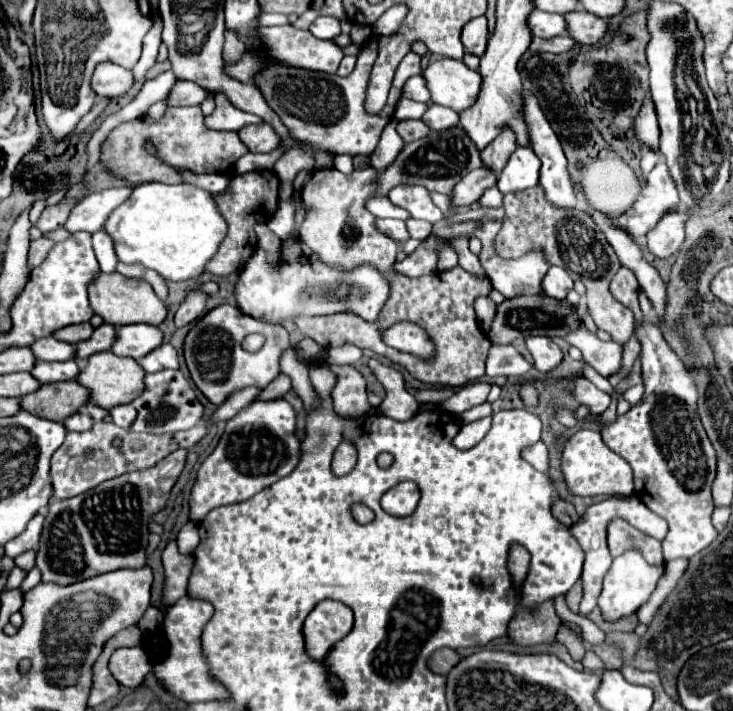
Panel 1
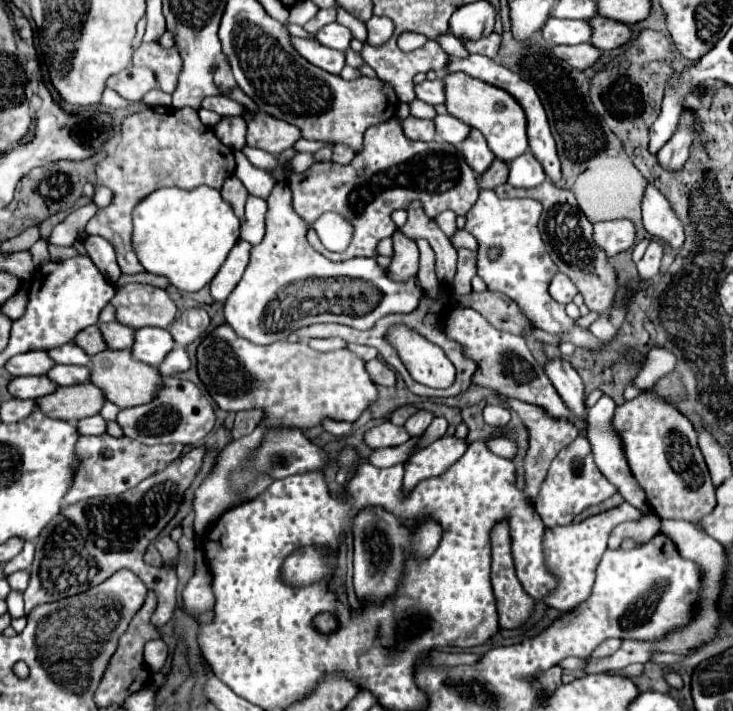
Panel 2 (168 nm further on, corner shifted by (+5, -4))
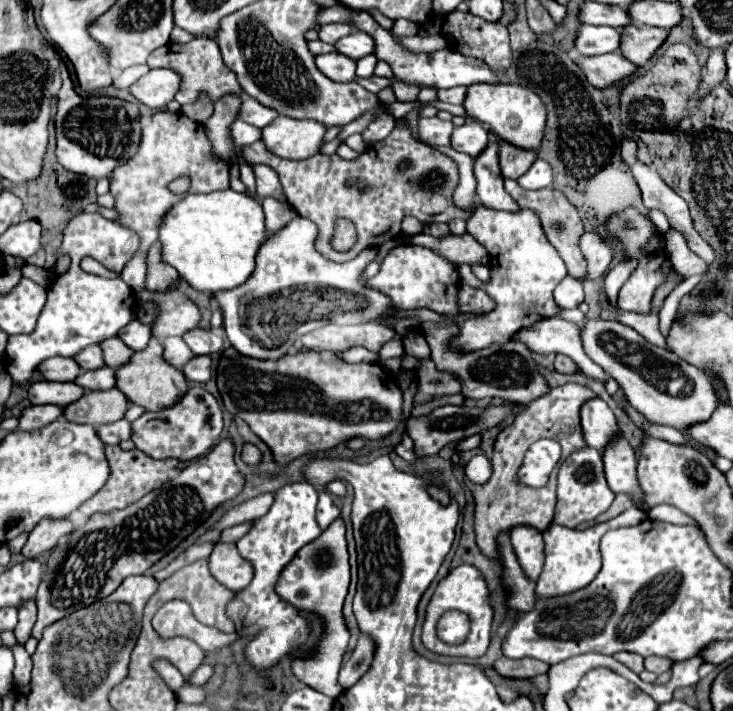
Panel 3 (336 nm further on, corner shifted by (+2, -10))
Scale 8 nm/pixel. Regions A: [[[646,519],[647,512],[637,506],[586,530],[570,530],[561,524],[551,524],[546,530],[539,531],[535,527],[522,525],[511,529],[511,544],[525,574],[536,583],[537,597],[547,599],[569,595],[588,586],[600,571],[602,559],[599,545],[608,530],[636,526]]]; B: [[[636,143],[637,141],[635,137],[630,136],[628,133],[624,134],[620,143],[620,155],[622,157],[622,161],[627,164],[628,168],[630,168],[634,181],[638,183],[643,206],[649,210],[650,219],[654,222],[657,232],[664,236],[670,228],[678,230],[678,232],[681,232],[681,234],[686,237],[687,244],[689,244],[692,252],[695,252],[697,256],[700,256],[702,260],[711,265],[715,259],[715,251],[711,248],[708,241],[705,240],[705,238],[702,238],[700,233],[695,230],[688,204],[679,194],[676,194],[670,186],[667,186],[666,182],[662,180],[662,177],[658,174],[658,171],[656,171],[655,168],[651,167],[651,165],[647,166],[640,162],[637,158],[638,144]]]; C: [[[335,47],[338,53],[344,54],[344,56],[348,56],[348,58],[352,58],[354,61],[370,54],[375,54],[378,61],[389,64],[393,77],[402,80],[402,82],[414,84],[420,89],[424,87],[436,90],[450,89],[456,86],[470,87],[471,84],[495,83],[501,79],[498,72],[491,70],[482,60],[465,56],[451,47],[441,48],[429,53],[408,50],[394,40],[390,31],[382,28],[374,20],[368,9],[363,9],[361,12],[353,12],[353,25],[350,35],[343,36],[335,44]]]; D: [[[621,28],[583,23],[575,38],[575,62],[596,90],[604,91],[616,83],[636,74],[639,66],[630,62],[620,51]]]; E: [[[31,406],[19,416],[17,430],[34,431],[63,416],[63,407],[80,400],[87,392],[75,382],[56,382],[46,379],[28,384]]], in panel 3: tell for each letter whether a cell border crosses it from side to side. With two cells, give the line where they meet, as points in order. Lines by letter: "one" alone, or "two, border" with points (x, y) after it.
A: two, border (543, 531), (544, 563), (536, 581)
B: two, border (649, 211), (652, 208), (657, 208), (667, 218), (671, 227)
C: two, border (352, 29), (362, 29), (374, 40), (375, 53)
D: two, border (619, 51), (589, 56), (578, 55)
E: two, border (31, 405), (57, 404), (63, 406)

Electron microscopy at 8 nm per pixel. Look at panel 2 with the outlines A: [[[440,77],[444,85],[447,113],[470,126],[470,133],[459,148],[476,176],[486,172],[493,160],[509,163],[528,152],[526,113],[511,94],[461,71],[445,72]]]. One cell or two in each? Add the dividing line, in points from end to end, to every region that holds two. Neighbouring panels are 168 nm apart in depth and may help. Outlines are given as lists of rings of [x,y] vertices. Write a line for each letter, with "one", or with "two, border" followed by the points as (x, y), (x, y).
A: two, border (470, 127), (475, 127), (480, 132), (496, 158)

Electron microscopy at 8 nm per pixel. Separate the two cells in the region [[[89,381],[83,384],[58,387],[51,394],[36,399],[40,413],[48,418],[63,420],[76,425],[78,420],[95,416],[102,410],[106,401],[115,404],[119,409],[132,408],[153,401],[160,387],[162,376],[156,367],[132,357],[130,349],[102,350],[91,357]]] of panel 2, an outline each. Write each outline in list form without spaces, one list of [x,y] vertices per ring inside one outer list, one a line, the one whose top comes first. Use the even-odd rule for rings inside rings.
[[[130,349],[102,350],[91,357],[89,382],[102,389],[106,401],[115,404],[119,409],[132,408],[153,401],[160,387],[162,376],[156,367],[132,357]]]
[[[87,381],[83,384],[58,387],[51,394],[37,398],[36,409],[48,418],[76,425],[78,420],[95,416],[102,410],[105,402],[102,389]]]

